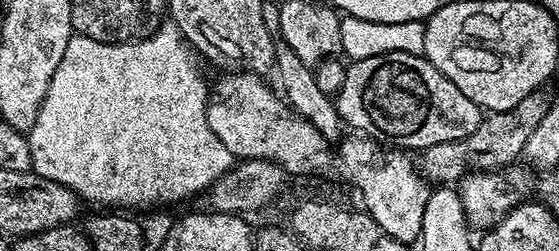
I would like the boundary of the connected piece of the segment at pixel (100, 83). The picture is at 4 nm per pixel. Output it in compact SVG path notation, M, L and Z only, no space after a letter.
M171 23L161 24L160 28L149 37L144 37L141 41L127 41L126 43L102 43L95 41L89 37L73 35L70 43L66 43L66 55L62 55L62 63L58 63L58 71L54 71L54 79L50 79L50 87L46 91L46 99L42 99L42 107L38 111L38 119L34 123L34 127L28 130L26 136L30 143L30 159L32 160L32 172L38 174L42 179L50 179L54 183L60 183L62 187L66 187L70 191L77 193L80 189L172 189L172 197L178 198L180 203L187 202L188 197L203 194L211 185L218 180L221 175L231 169L234 164L234 158L230 151L226 151L226 147L222 147L222 139L218 139L218 135L214 135L214 131L210 131L210 123L208 122L208 95L210 92L209 82L204 82L204 77L200 74L200 69L196 66L197 58L194 56L193 50L190 48L180 30Z

